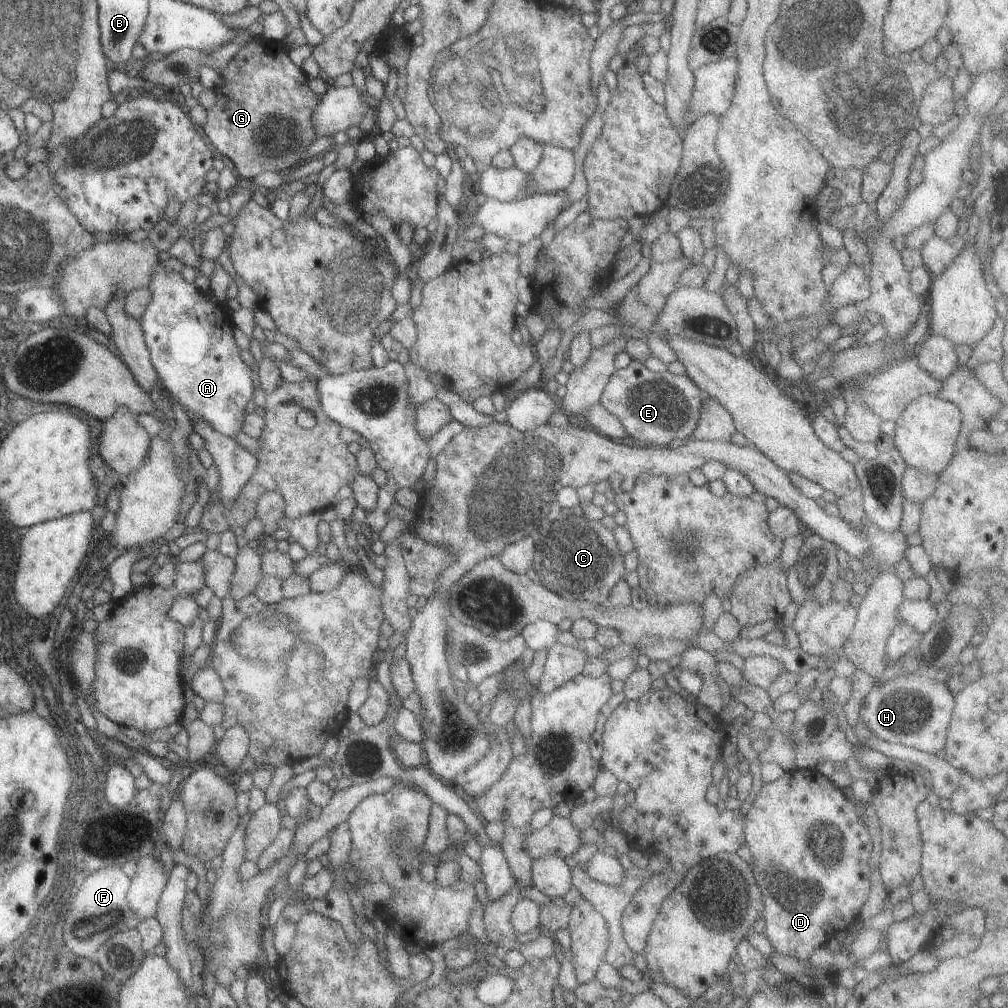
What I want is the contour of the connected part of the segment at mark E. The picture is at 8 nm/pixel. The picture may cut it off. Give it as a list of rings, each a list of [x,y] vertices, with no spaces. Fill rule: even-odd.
[[[631,361],[625,368],[615,370],[609,376],[598,404],[619,420],[629,442],[642,445],[668,445],[674,439],[684,442],[687,436],[693,432],[693,428],[697,424],[702,396],[703,394],[697,389],[697,386],[686,375],[675,376],[667,370],[651,372],[639,361]]]

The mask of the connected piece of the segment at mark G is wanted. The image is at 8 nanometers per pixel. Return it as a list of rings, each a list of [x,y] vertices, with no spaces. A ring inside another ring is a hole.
[[[261,36],[251,38],[219,71],[221,82],[215,88],[215,104],[205,109],[207,117],[201,126],[203,136],[207,136],[219,155],[226,156],[233,163],[237,176],[249,181],[265,171],[274,174],[299,167],[305,163],[303,154],[306,148],[317,137],[311,124],[311,114],[322,96],[309,90],[306,75],[290,62],[287,50],[282,41],[266,40]]]

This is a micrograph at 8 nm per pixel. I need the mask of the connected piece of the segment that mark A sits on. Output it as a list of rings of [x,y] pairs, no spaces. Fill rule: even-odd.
[[[162,264],[151,274],[148,288],[151,290],[151,300],[138,322],[150,364],[158,377],[158,385],[166,396],[175,399],[185,410],[189,422],[203,420],[211,430],[232,437],[241,431],[244,409],[253,397],[254,383],[251,368],[241,360],[240,349],[233,340],[233,323],[227,313],[228,308],[213,301],[209,290],[202,292],[193,283],[185,282],[179,273],[165,270]]]

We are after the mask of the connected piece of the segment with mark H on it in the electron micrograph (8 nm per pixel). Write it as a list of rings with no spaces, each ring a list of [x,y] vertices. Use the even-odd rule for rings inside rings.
[[[918,671],[899,674],[887,682],[874,684],[861,700],[857,719],[872,736],[881,741],[899,744],[927,754],[937,754],[945,742],[945,728],[953,708],[953,696],[945,683],[935,682],[932,674]]]

